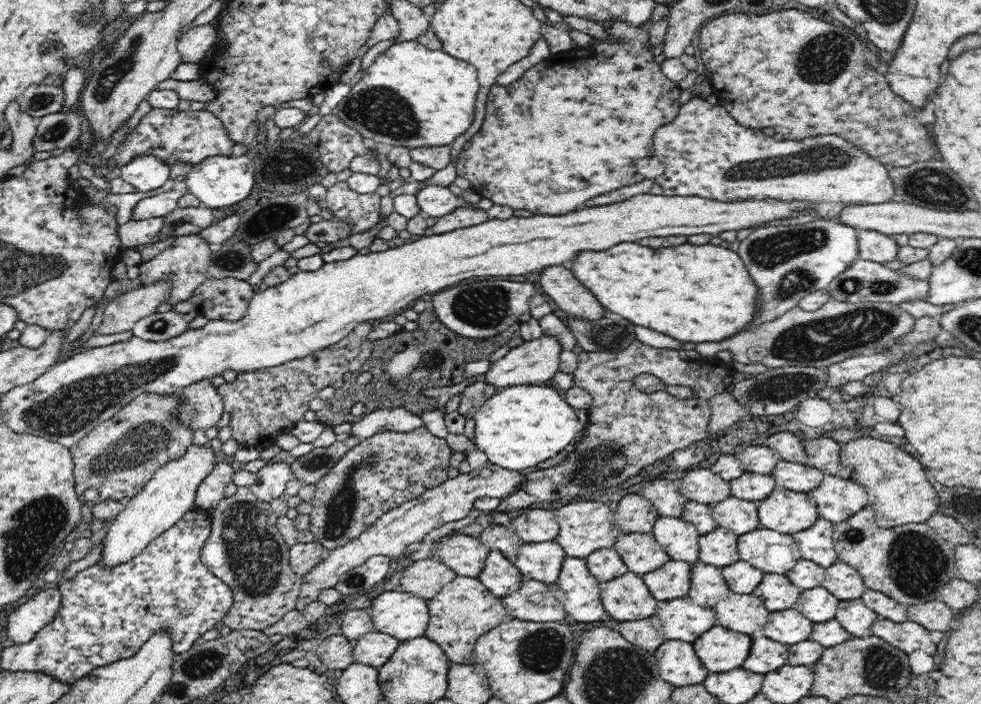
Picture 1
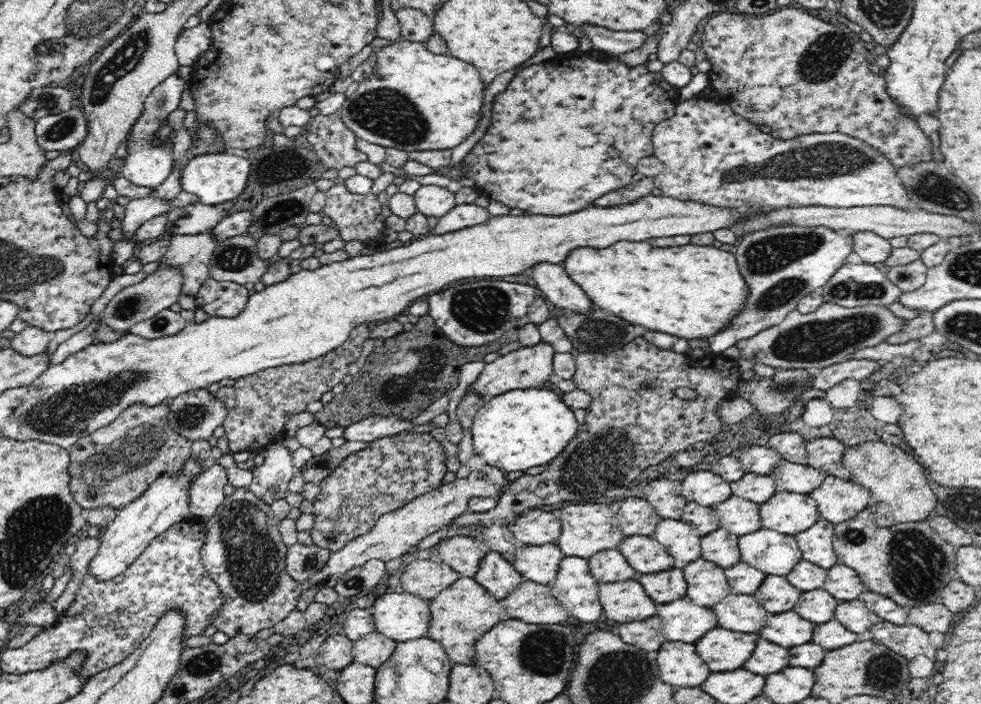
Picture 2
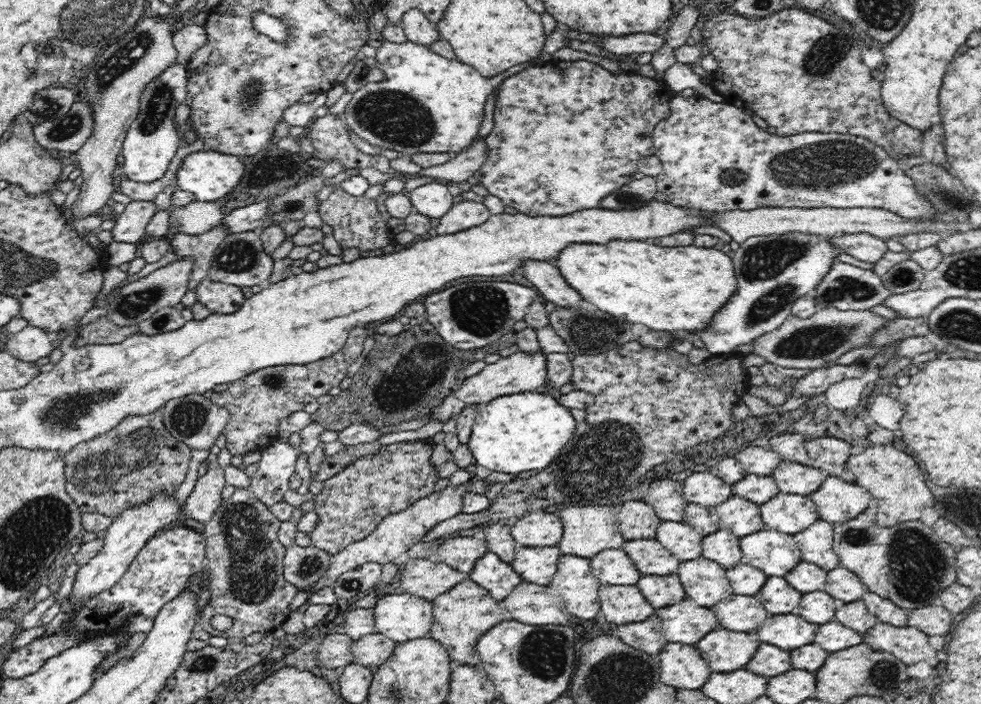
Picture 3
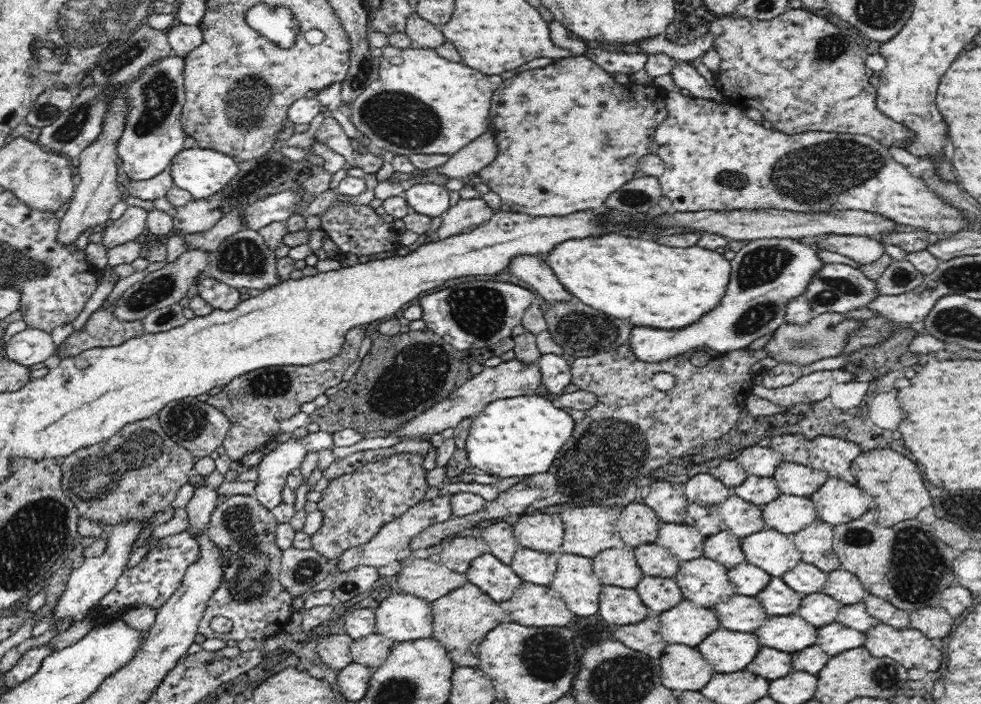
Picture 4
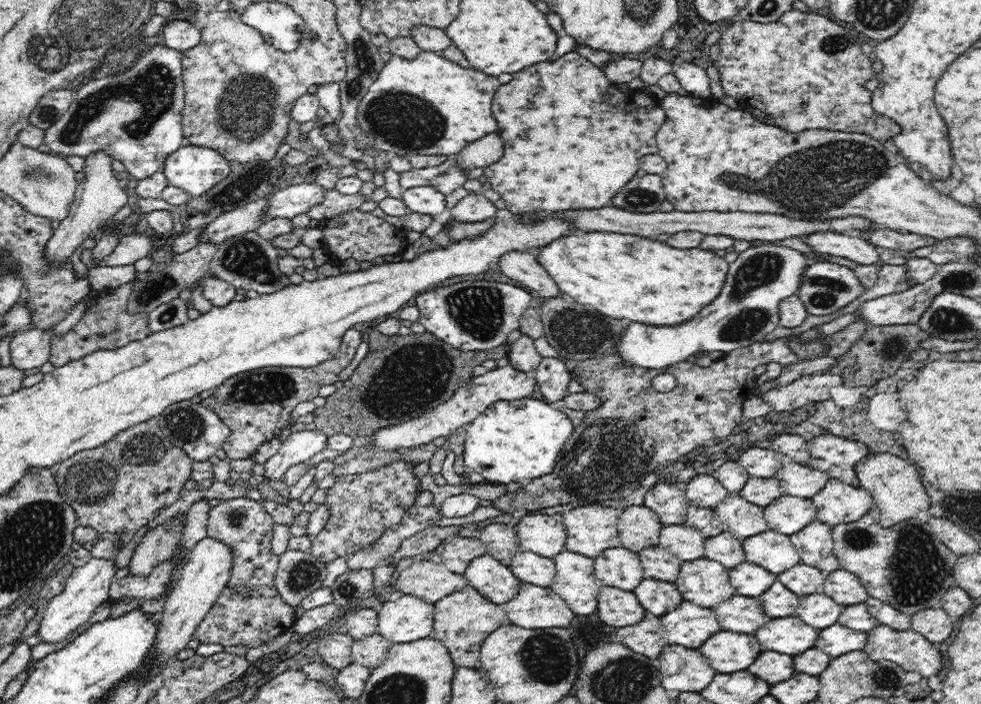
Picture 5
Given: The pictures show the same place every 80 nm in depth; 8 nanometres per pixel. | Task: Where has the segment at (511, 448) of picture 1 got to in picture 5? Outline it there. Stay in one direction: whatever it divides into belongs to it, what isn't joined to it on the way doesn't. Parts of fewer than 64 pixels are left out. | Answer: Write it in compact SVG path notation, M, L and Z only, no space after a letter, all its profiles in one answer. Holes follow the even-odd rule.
M531 397L515 401L493 402L470 425L465 426L466 441L463 460L466 467L480 474L485 483L509 485L516 482L529 482L550 474L562 454L562 448L573 434L575 426L560 410L553 410L546 400Z

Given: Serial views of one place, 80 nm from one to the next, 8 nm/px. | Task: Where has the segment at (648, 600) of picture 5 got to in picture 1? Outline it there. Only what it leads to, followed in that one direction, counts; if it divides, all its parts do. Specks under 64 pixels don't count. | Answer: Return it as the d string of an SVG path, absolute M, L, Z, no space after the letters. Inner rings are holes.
M670 560L662 568L641 575L646 587L657 601L671 601L689 594L690 563Z

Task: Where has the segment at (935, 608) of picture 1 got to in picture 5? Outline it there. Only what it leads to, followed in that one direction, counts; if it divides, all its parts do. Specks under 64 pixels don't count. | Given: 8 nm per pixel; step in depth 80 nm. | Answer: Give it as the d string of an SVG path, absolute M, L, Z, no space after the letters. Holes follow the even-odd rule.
M942 607L929 608L911 614L911 629L931 643L942 643L952 634L954 621Z

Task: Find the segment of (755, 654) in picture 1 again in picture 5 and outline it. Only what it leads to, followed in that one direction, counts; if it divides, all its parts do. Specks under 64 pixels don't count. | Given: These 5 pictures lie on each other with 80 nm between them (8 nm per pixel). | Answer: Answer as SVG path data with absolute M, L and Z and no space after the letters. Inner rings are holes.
M763 650L747 670L772 686L792 678L795 664L790 655Z

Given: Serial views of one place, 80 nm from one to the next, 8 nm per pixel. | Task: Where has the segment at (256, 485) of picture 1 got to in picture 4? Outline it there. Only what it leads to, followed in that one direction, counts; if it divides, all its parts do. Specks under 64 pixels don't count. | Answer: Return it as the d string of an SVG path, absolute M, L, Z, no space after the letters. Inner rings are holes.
M312 432L302 439L291 437L280 444L274 452L264 456L257 466L258 488L255 497L268 509L272 510L281 503L280 494L286 486L288 474L300 467L308 454L318 453L323 449L331 450L333 439L326 432Z

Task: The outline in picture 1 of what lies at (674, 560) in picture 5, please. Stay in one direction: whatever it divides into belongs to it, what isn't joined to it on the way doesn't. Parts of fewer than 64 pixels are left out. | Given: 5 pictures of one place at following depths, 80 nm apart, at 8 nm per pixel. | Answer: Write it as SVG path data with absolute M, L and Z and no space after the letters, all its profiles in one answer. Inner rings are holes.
M651 533L623 534L618 537L613 548L622 557L629 571L639 576L658 570L671 560Z

